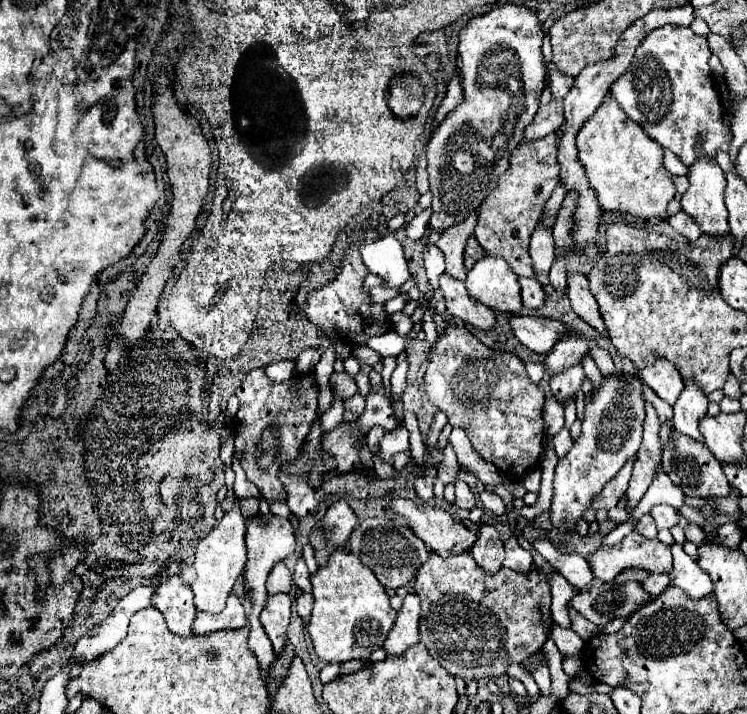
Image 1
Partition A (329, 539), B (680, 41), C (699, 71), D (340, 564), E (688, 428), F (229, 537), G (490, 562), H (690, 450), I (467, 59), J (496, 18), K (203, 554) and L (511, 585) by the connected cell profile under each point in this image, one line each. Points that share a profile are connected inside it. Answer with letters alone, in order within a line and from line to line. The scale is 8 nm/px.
A
B C
D
E
F K
G
H
I J
L

